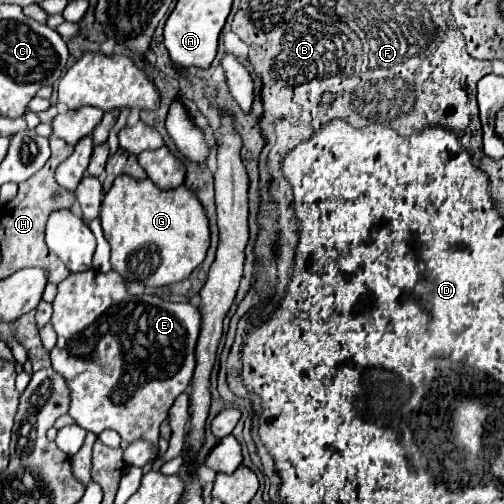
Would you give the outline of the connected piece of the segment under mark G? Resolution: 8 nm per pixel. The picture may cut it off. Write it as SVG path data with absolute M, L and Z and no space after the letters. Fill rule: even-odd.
M120 176L114 180L110 192L102 202L100 218L102 218L104 238L112 248L110 252L112 270L116 270L126 282L142 282L144 286L150 288L168 286L188 278L190 272L204 260L210 244L208 218L204 214L204 208L198 202L196 194L184 186L172 190L160 190L150 178L134 180L130 176Z

